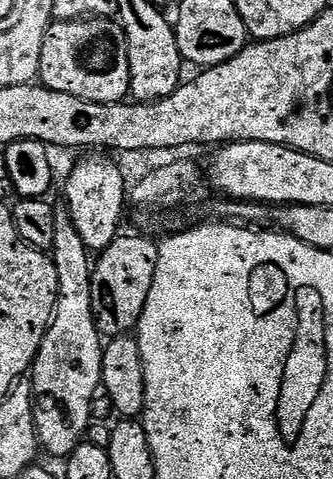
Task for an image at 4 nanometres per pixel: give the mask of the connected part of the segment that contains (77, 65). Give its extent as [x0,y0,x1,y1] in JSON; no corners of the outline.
[40,18,131,103]

